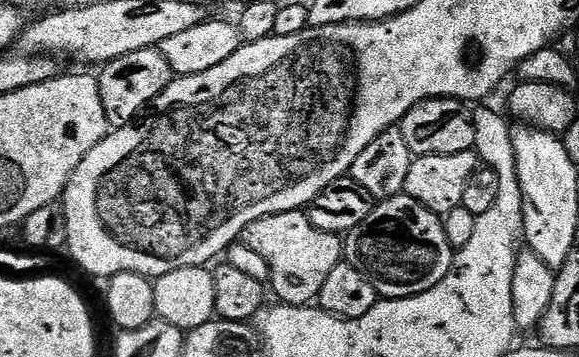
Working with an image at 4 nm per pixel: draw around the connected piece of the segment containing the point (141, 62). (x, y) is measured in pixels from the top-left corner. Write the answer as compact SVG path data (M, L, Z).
M156 47L140 49L136 53L114 59L105 64L101 71L102 75L97 76L100 101L104 105L106 122L114 129L133 124L149 107L150 102L160 93L164 93L164 89L175 78L174 70Z

